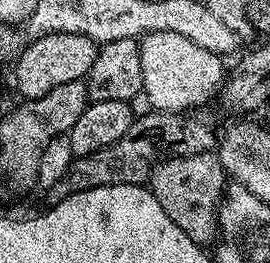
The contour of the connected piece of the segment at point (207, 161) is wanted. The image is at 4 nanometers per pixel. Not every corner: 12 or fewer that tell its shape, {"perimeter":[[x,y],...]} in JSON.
{"perimeter":[[216,153],[166,157],[147,186],[193,242],[218,237]]}

